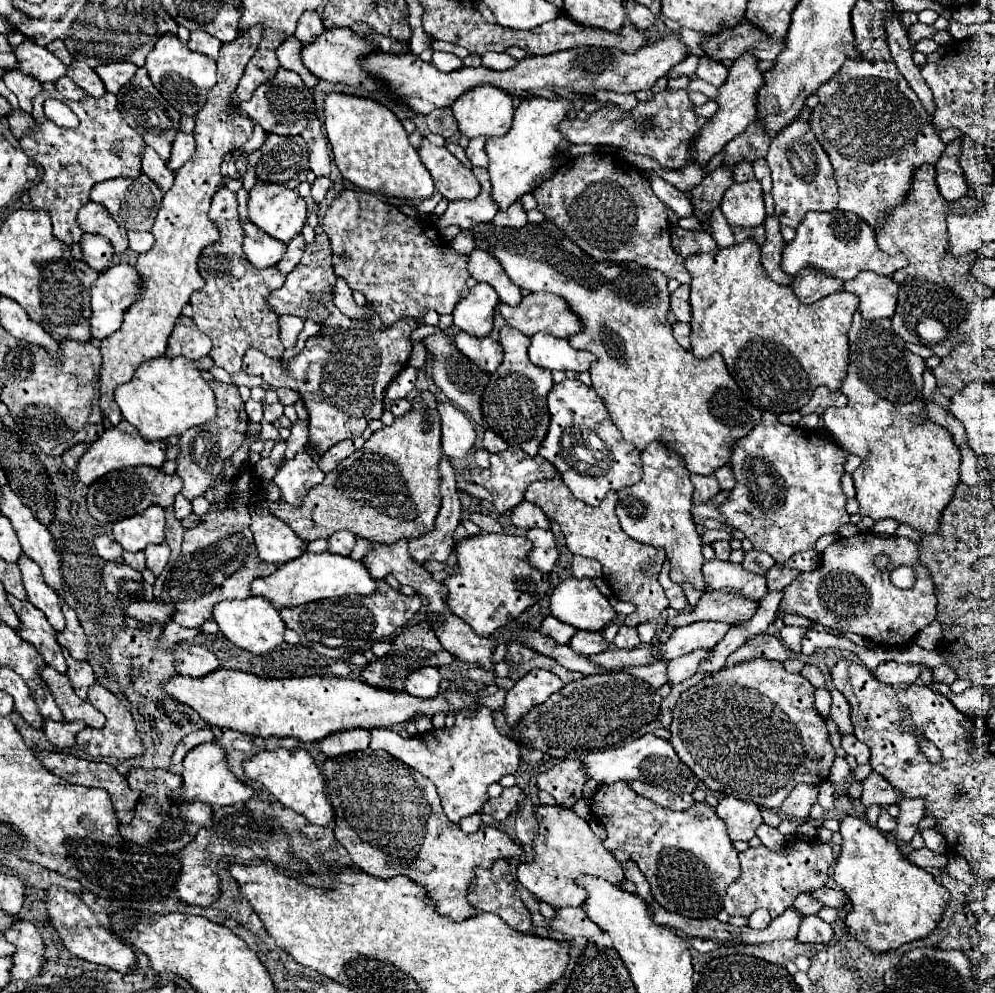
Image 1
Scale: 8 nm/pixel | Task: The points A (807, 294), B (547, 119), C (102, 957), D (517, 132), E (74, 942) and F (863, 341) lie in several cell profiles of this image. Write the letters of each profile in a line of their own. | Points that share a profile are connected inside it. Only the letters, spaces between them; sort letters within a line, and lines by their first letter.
A
B D
C E
F

